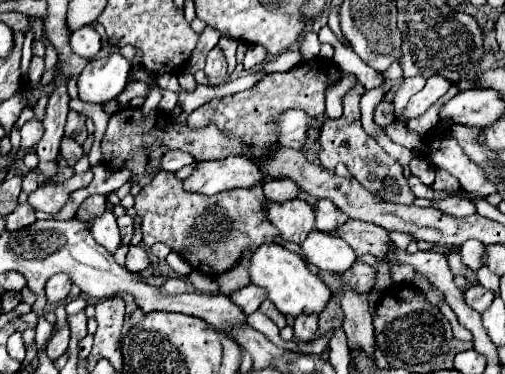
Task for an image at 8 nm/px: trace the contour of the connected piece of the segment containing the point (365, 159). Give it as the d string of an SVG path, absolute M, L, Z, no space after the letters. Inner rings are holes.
M352 90L344 98L344 114L338 120L326 118L322 128L320 128L320 164L326 170L334 170L336 164L344 164L348 172L370 192L382 192L382 200L386 202L398 202L398 204L412 204L414 194L408 186L408 180L402 174L402 166L390 158L378 142L368 136L360 124L360 92Z

